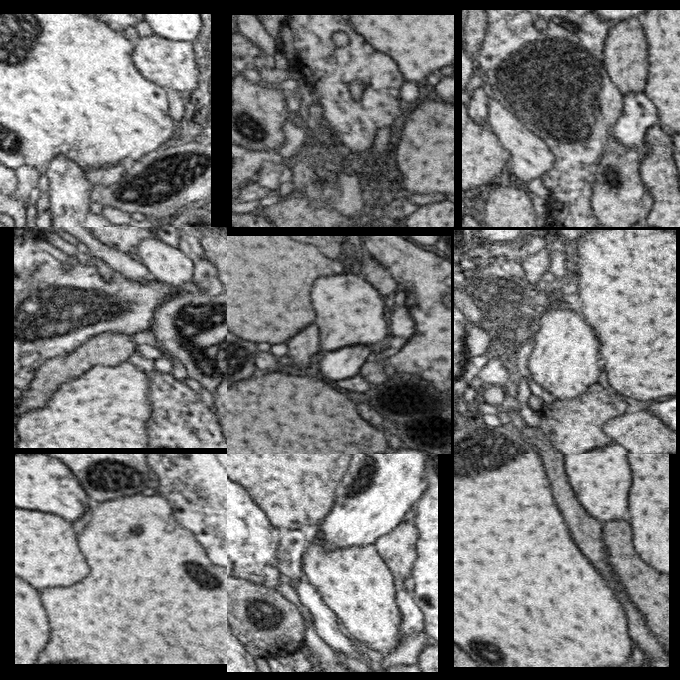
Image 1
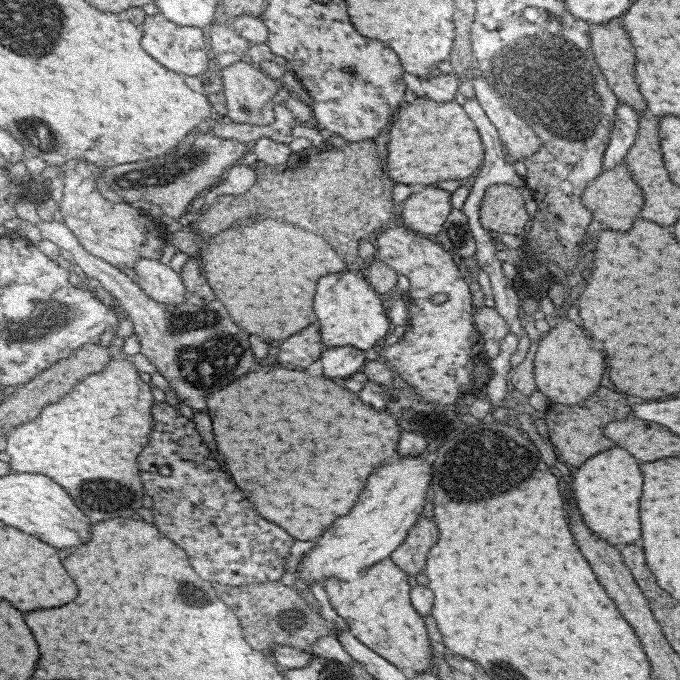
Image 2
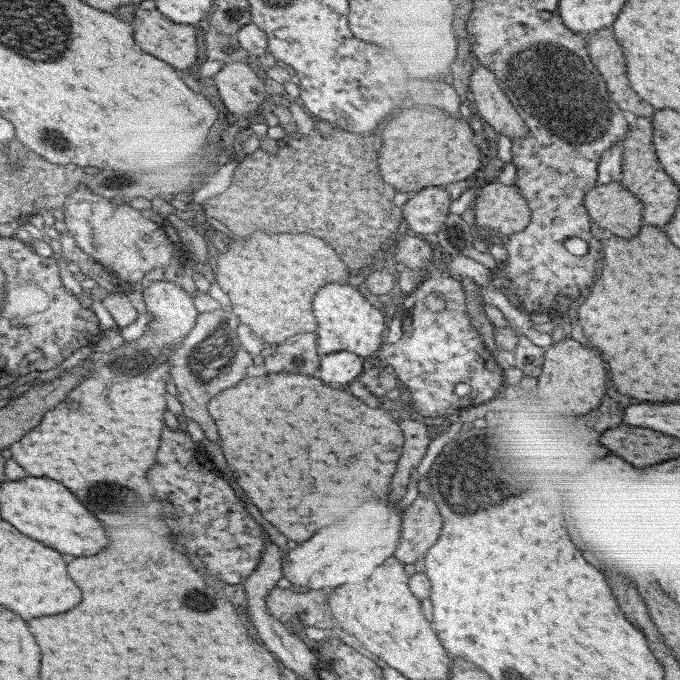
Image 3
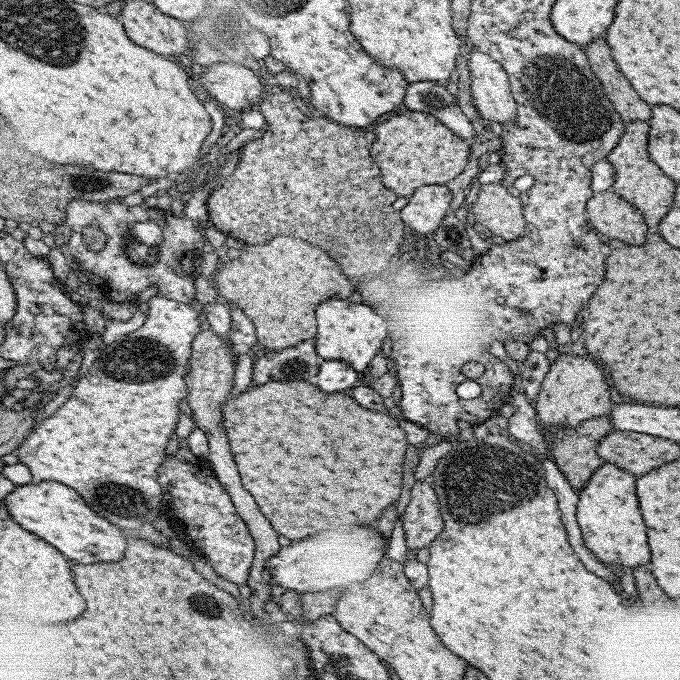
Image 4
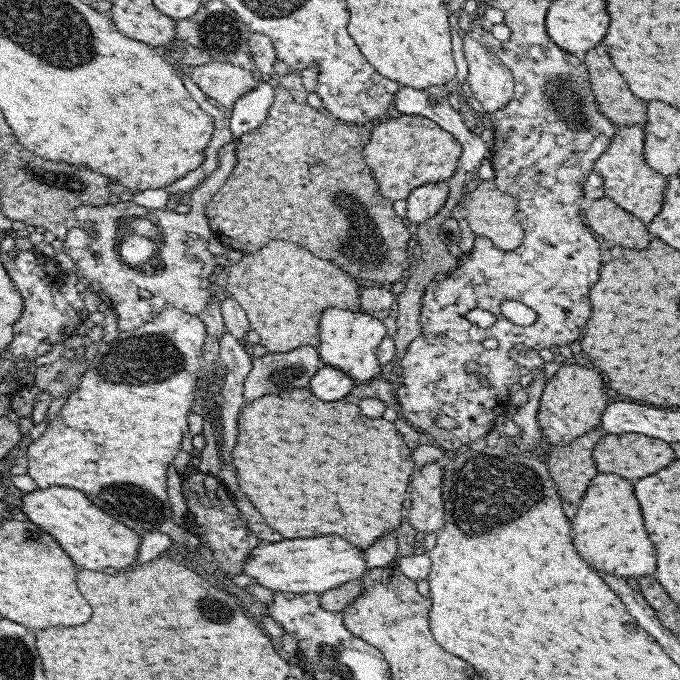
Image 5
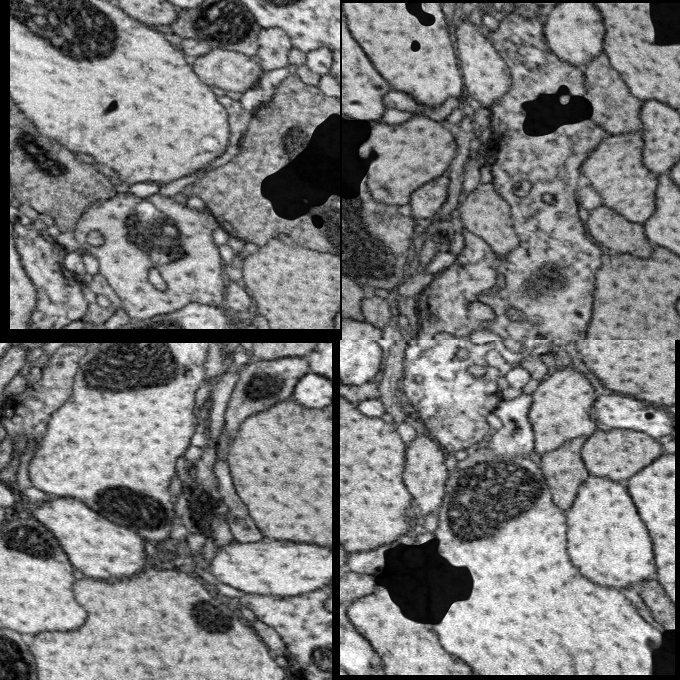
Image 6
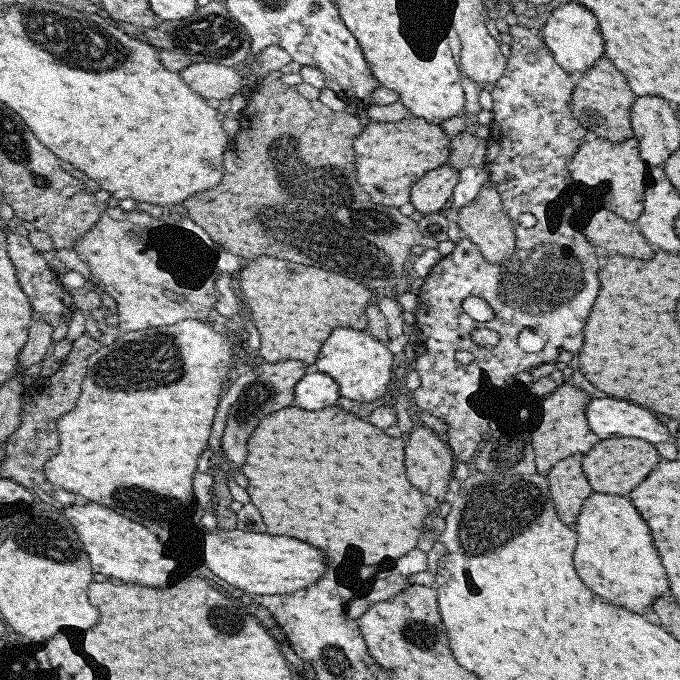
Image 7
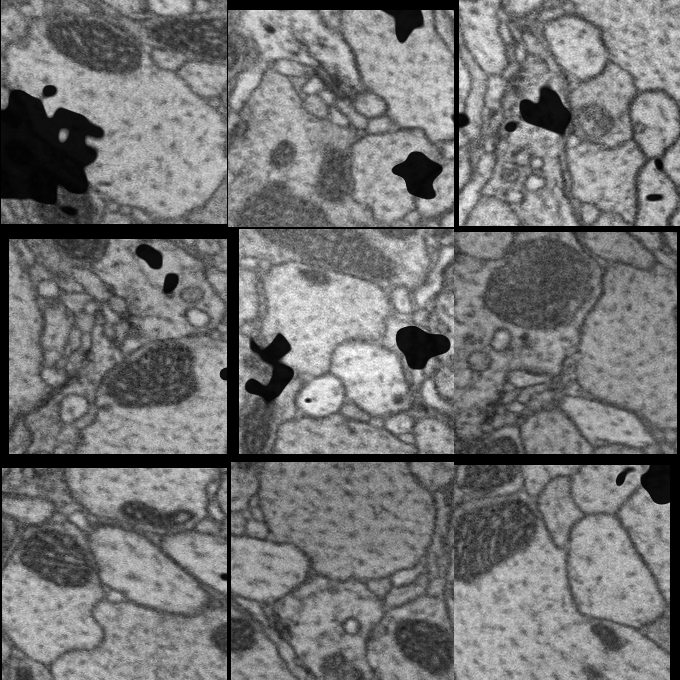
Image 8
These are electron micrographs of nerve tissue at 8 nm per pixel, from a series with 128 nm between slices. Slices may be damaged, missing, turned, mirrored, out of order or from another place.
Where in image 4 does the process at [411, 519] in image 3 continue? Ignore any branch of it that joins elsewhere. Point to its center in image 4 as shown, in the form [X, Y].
[422, 522]

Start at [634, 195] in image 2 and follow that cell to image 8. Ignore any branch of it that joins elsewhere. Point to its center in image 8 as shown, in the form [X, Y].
[602, 237]

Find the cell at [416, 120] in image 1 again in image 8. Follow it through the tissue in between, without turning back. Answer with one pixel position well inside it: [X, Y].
[386, 170]

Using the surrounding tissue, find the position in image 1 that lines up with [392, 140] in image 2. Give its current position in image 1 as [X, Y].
[397, 155]

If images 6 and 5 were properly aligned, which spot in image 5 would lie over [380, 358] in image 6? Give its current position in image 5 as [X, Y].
[386, 364]

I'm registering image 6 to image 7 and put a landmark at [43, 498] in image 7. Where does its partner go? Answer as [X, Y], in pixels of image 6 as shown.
[35, 501]

